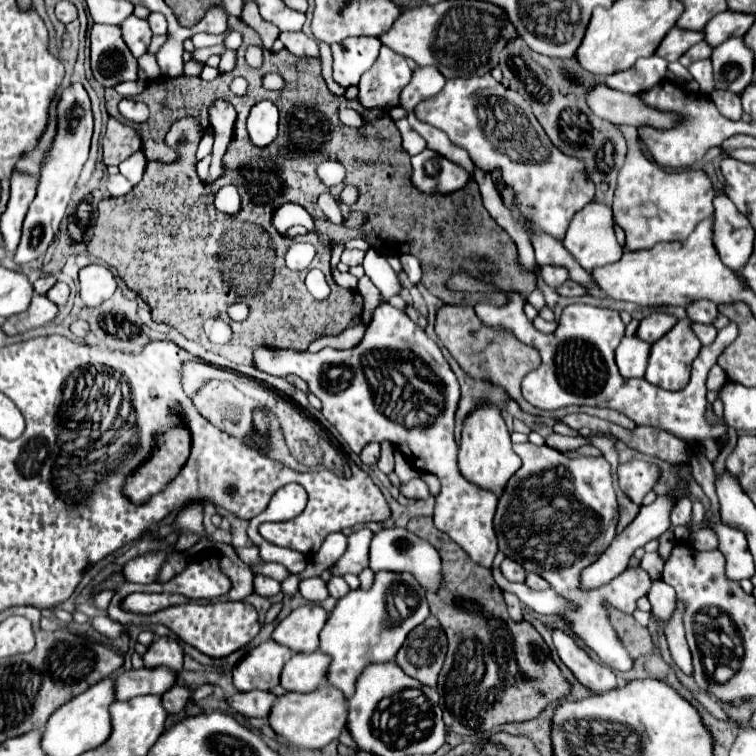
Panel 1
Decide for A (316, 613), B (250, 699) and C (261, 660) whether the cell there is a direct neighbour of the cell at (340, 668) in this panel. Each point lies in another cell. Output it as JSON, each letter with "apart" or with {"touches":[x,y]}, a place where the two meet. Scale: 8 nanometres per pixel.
{"A":{"touches":[321,631]},"B":"apart","C":"apart"}

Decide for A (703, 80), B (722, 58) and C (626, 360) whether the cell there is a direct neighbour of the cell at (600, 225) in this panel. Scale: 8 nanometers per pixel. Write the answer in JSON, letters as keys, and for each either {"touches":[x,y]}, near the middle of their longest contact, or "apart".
{"A":"apart","B":"apart","C":"apart"}

